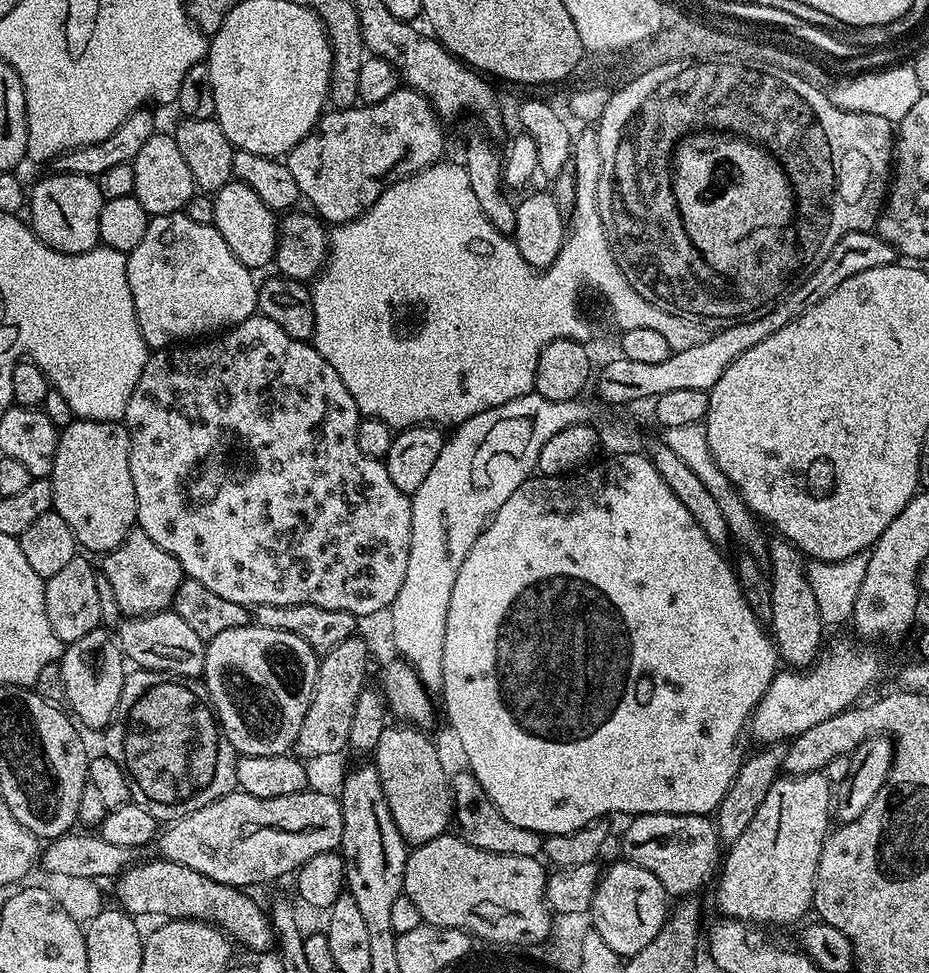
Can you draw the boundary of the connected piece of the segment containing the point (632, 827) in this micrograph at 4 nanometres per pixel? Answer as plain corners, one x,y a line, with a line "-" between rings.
646,814
629,820
632,821
620,840
624,847
623,859
650,870
650,874
662,882
669,897
688,898
699,888
713,883
722,860
722,845
716,825
708,816

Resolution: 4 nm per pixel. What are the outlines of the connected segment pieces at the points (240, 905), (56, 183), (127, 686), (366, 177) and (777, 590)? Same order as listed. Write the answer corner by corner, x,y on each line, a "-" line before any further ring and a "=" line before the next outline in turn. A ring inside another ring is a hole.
163,858
145,859
124,869
115,877
116,900
123,911
133,918
164,916
168,920
203,920
215,924
225,936
252,952
264,952
273,947
274,933
269,913
248,897
247,891
219,884
190,866
=
57,171
56,176
44,176
36,185
31,185
30,195
26,200
27,215
32,215
30,227
36,233
36,237
48,248
53,248
55,252
65,252
66,254
82,254
100,244
98,234
98,218
102,214
104,205
104,195
98,190
95,179
90,176
79,176
73,172
=
136,668
124,677
122,694
108,727
103,729
103,755
110,757
128,775
131,803
140,804
157,822
179,820
194,810
202,810
210,802
227,796
236,788
238,753
230,741
224,739
215,711
206,699
201,681
186,676
172,676
169,672
155,672
=
401,86
394,94
390,94
390,98
382,98
382,102
377,104
325,111
315,128
289,150
286,163
290,174
294,174
298,182
301,197
312,203
311,211
321,221
332,226
349,224
370,206
374,206
390,178
397,175
395,172
403,164
408,164
407,171
415,174
432,164
441,163
443,156
440,155
444,152
443,126
441,117
437,116
427,96
413,88
=
776,538
776,541
774,539
771,541
766,560
767,563
768,562
772,563
772,568
770,566
770,579
772,585
772,593
770,594
770,601
771,601
771,609
773,610
773,622
770,625
770,635
775,643
779,659
783,661
783,663
785,660
785,662
788,663
785,665
787,665
789,669
803,670
815,664
816,657
826,640
826,635
824,636
824,631
826,631
826,625
824,619
820,617
820,611
818,610
818,601
814,599
814,590
810,590
810,582
808,581
808,570
806,567
806,557
804,553
801,552
800,549
797,548
795,544
790,543
789,540
783,538

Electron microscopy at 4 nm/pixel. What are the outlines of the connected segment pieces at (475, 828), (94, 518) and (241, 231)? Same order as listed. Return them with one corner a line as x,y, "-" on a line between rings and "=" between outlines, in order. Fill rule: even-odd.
467,770
461,772
452,772
450,776
450,787
452,790
452,820
454,828
458,835
470,846
478,846
478,850
486,850
494,854
510,854
518,858
539,857
544,851
545,837
534,830
526,830
522,826
514,826
514,822
506,822
490,802
486,790
474,778
474,774
=
79,418
73,419
71,424
68,424
62,429
59,429
60,437
58,438
58,450
54,454
54,470
50,477
52,481
52,489
54,490
54,498
52,499
52,506
54,511
59,514
63,520
66,521
66,526
70,526
70,530
74,534
77,545
85,553
103,554
105,552
112,552
117,546
128,537
129,532
133,531
136,524
136,495
134,494
134,478
130,478
130,437
128,430
124,427
123,423
115,420
82,420
=
229,182
215,192
212,205
214,206
212,224
220,231
220,236
226,242
228,251
234,254
234,258
238,262
242,262
245,268
259,270
259,268
266,267
267,264
269,267
275,261
278,235
277,213
272,212
270,206
266,206
266,202
262,202
262,198
258,198
258,194
254,194
254,190
250,190
250,186
239,182

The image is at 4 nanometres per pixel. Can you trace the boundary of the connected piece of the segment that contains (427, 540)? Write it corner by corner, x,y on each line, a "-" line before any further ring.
533,390
522,398
514,398
514,402
506,402
502,406
494,406
490,410
482,410
482,414
474,414
474,418
465,420
463,424
455,425
453,432
456,433
453,436
449,435
445,439
442,446
442,454
438,454
438,462
434,462
434,466
430,470
430,475
422,482
422,486
418,486
416,492
411,493
412,529
410,530
410,562
406,562
405,578
390,609
393,612
394,641
397,653
399,653
405,663
409,664
416,671
418,678
424,684
425,688
428,689
429,693
439,693
444,686
442,650
446,642
446,614
450,610
450,594
454,594
454,582
458,578
458,570
462,570
462,562
466,562
466,554
470,554
474,542
483,534
488,521
492,519
493,514
502,506
502,502
506,502
506,498
510,498
510,494
514,494
514,490
518,490
518,486
522,486
522,482
526,482
529,476
537,471
536,463
538,462
538,454
542,454
542,446
546,446
546,442
550,438
554,438
554,434
558,434
558,430
562,430
566,426
574,426
585,419
584,408
580,403
581,401
579,399
554,402
550,398
542,398

